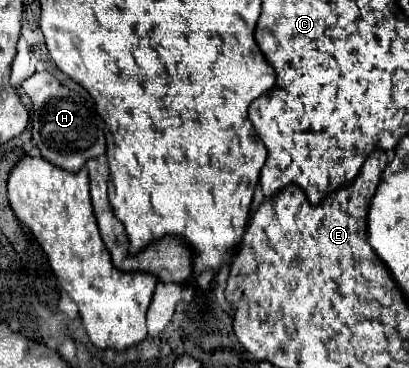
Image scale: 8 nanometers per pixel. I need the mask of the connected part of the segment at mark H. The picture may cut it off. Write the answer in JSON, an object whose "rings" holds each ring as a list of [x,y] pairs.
{"rings":[[[47,71],[35,73],[23,81],[23,91],[31,97],[33,103],[33,141],[49,163],[77,173],[89,159],[105,155],[105,121],[97,113],[95,101],[87,91],[67,89]]]}

